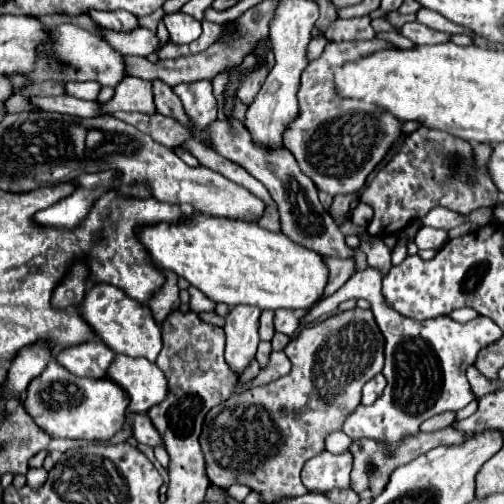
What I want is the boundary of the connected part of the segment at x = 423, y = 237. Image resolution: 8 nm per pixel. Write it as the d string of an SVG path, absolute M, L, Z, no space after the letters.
M422 228L416 238L414 238L416 246L420 250L426 250L426 248L436 248L440 250L446 242L448 242L448 232L446 230L436 230L436 228Z

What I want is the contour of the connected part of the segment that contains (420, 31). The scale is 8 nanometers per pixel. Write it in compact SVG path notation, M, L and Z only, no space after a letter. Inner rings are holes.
M406 22L400 28L400 34L406 36L406 38L410 38L414 44L442 44L442 42L450 40L450 34L432 30L428 26L420 24L420 22Z

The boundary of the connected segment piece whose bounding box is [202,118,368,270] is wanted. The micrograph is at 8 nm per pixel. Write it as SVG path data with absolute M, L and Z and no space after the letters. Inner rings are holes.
M238 118L216 120L206 132L202 132L202 140L206 140L206 138L212 138L214 150L218 154L222 154L224 158L244 166L246 172L250 172L256 180L260 180L268 188L270 196L278 204L282 234L286 234L292 242L296 242L296 244L300 244L308 250L314 250L318 254L324 254L324 256L338 256L338 258L354 256L358 270L364 270L368 266L362 250L352 250L352 248L346 246L344 234L340 232L340 228L332 220L330 212L322 208L314 182L306 174L302 174L302 170L298 168L290 150L286 150L286 148L266 150L266 148L260 148L260 146L254 146L252 140L250 140L250 132L246 130L246 126Z

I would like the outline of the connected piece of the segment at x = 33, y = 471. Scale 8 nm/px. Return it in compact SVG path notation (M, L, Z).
M30 468L26 472L26 482L32 486L32 488L38 488L42 486L46 480L46 470L44 468Z

